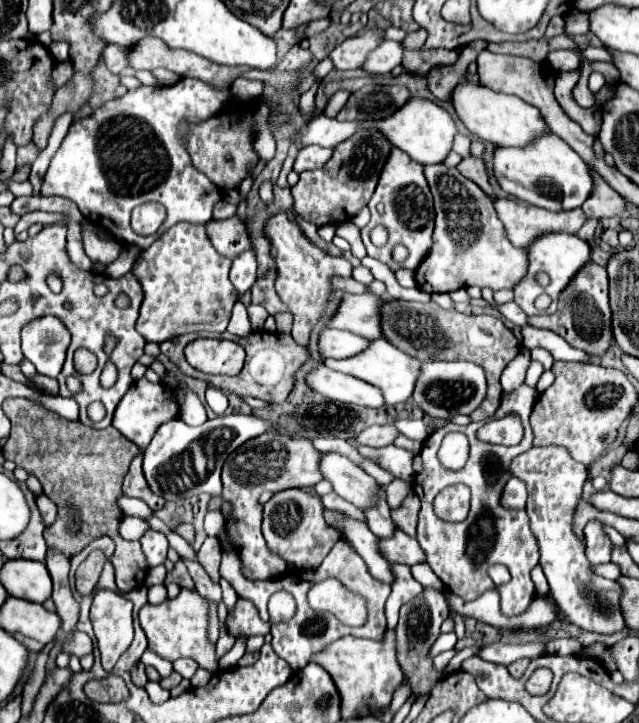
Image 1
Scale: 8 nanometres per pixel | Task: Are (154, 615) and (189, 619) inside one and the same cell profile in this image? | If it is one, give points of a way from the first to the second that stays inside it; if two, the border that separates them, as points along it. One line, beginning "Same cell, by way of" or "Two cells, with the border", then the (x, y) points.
Same cell, by way of (185, 626)

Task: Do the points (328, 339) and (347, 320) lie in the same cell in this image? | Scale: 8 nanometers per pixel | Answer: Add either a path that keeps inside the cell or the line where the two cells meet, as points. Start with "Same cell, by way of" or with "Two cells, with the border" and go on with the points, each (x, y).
Two cells, with the border (327, 328), (346, 330), (347, 332), (363, 336), (363, 338), (368, 338), (370, 341)

